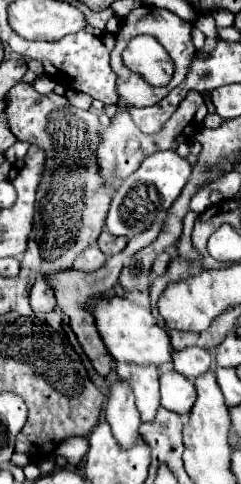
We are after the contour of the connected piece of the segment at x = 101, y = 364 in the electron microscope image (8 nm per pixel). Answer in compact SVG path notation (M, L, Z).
M156 221L148 231L144 231L144 233L140 233L140 235L132 237L132 239L128 241L128 245L126 245L120 253L116 253L114 257L108 257L108 259L106 259L104 267L100 267L100 271L86 273L86 271L70 269L70 271L50 273L50 275L44 277L44 279L52 285L52 289L56 291L56 303L58 303L58 307L62 309L64 315L68 315L70 327L72 327L72 331L76 333L78 343L82 345L84 353L88 355L88 359L92 361L92 365L94 365L94 369L96 369L96 373L98 373L100 377L106 377L106 375L110 373L110 369L112 369L112 355L108 355L108 351L106 351L106 347L104 347L104 343L102 343L102 339L100 339L100 333L96 331L96 323L94 323L94 319L92 319L92 313L90 313L90 309L86 309L86 305L88 305L90 301L94 301L96 297L108 293L108 291L116 285L118 275L120 275L124 263L126 263L136 251L140 251L142 247L146 247L148 243L152 243L152 241L156 239L156 235L160 233L160 227L162 227L160 221Z

